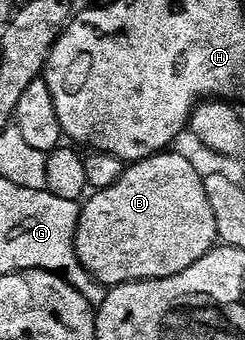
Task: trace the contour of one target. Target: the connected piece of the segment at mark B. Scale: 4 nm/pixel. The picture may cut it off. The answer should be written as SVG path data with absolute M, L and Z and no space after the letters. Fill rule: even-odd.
M173 152L152 154L150 158L128 163L115 184L93 190L80 203L81 211L75 228L75 252L86 272L106 288L124 282L175 276L189 264L195 264L195 260L213 249L218 241L215 217L204 192L202 171L197 171L183 155L169 153Z

